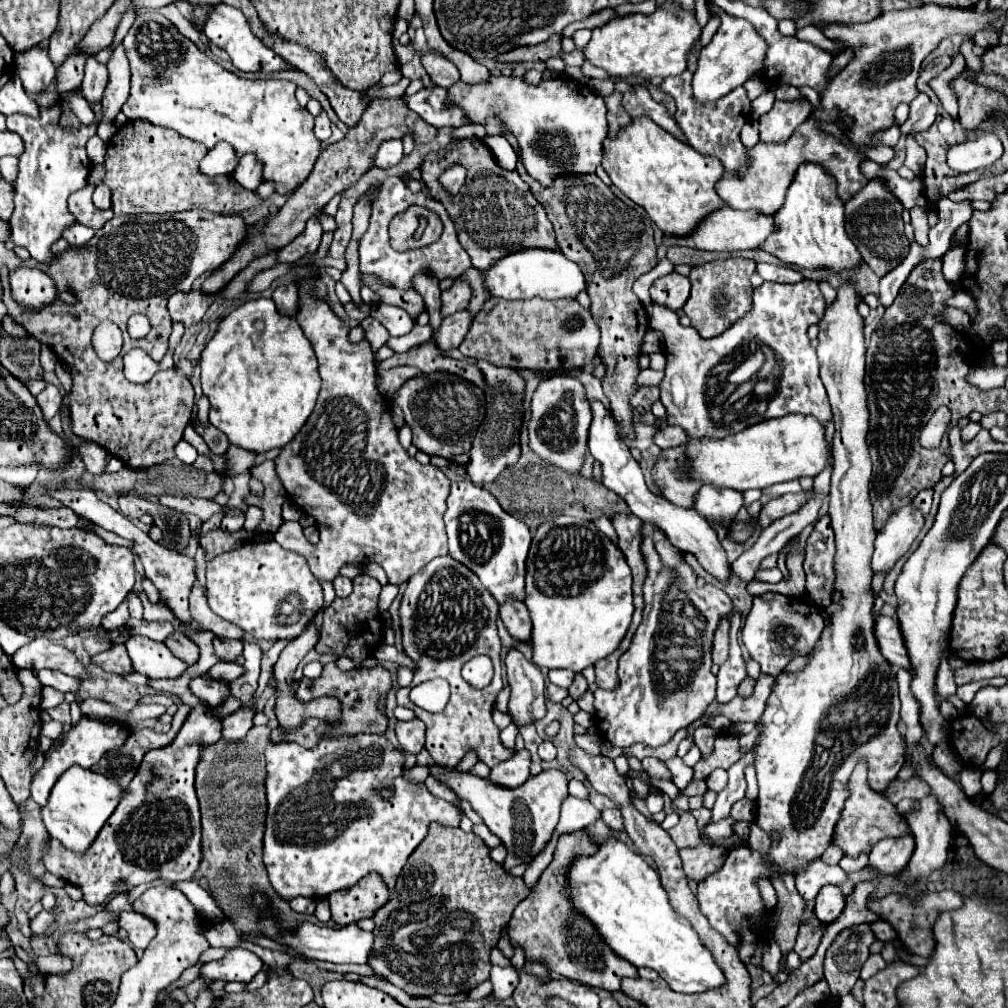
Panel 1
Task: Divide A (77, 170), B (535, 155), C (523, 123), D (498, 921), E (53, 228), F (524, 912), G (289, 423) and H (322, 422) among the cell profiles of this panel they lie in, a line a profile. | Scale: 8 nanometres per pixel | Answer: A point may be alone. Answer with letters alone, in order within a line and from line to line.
A E
B C
D
F
G
H

